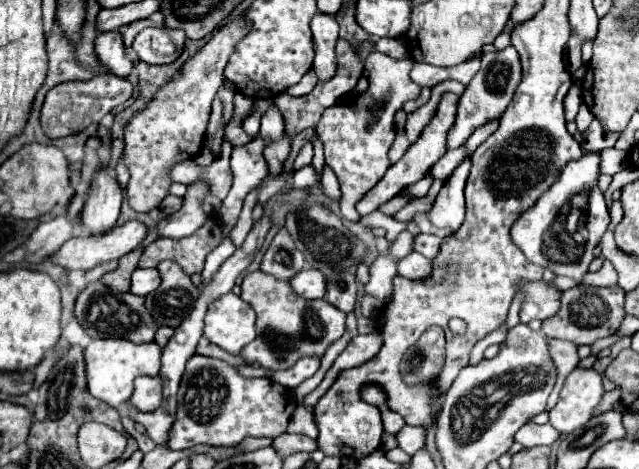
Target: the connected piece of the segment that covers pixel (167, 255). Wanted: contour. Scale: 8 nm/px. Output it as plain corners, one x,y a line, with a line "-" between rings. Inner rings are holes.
208,216
204,226
200,226
196,234
184,240
159,238
149,244
144,248
138,266
156,268
156,262
160,260
174,260
188,274
202,272
206,254
214,250
220,242
222,242
222,228
214,216

